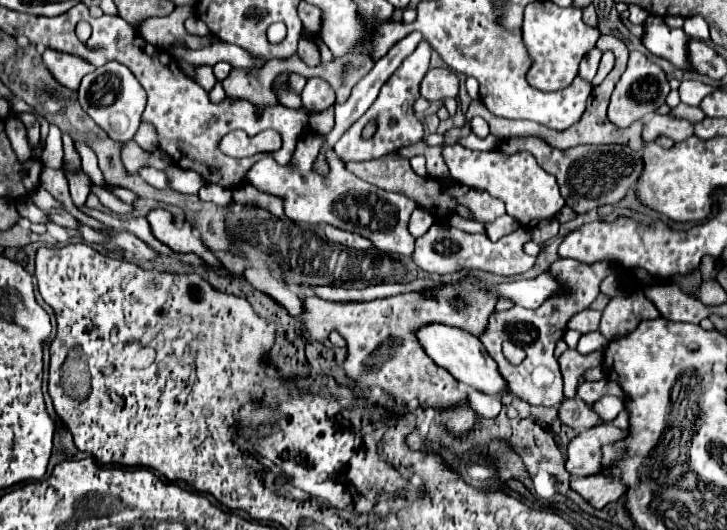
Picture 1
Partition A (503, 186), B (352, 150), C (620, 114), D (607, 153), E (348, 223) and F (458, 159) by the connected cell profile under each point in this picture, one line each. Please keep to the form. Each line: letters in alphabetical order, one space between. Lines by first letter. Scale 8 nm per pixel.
A F
B
C
D
E

